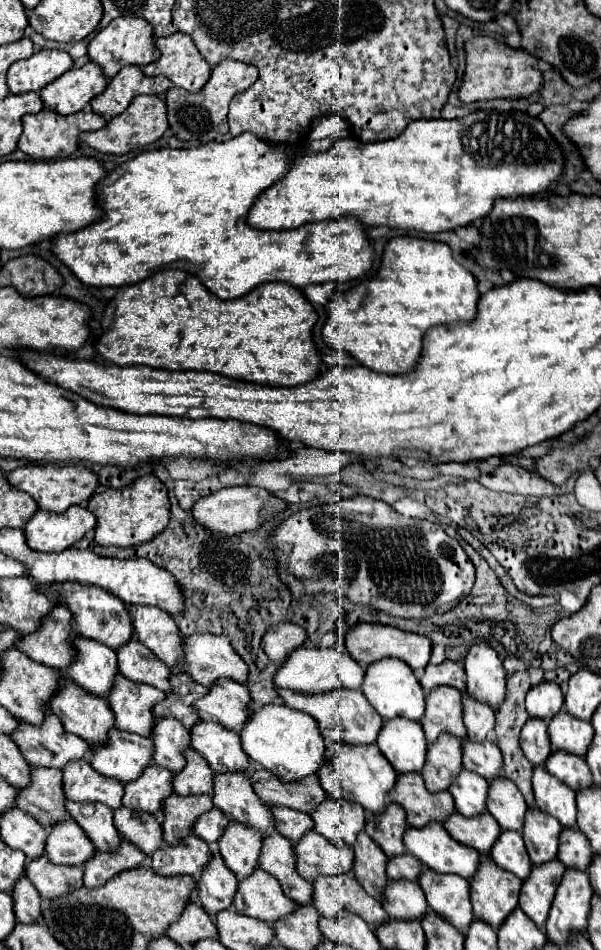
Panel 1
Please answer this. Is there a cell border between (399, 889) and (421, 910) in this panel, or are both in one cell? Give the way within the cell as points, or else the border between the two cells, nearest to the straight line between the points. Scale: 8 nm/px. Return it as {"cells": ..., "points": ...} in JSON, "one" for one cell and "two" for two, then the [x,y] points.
{"cells":"one","points":[[409,900]]}

